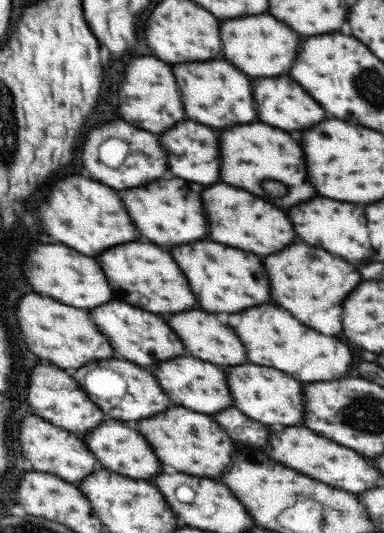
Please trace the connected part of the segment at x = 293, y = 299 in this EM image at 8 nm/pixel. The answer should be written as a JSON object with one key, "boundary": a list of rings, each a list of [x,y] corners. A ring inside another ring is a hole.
{"boundary":[[[290,244],[282,248],[280,252],[264,256],[262,266],[270,282],[270,298],[278,306],[292,312],[296,320],[300,320],[304,326],[324,336],[334,336],[340,332],[342,300],[360,282],[360,276],[352,264],[340,258],[334,258],[332,254],[320,248],[312,248],[304,244]]]}

